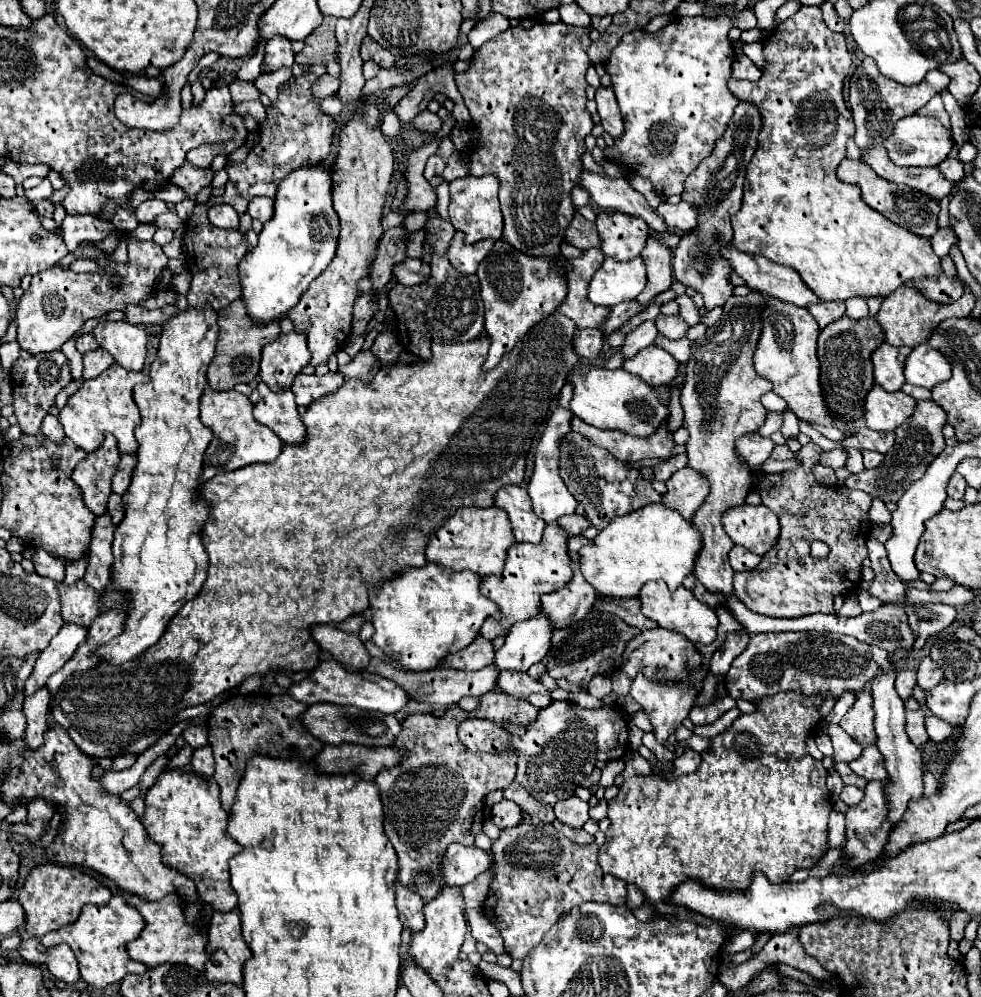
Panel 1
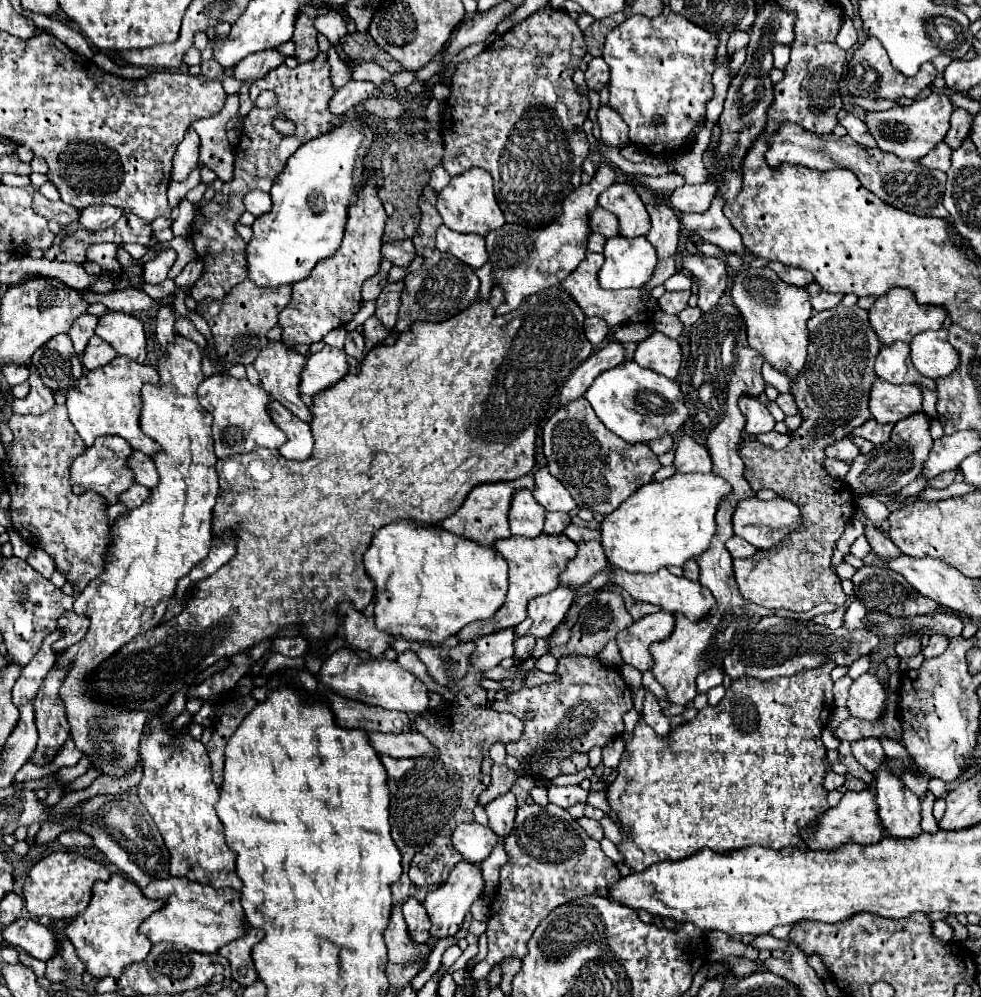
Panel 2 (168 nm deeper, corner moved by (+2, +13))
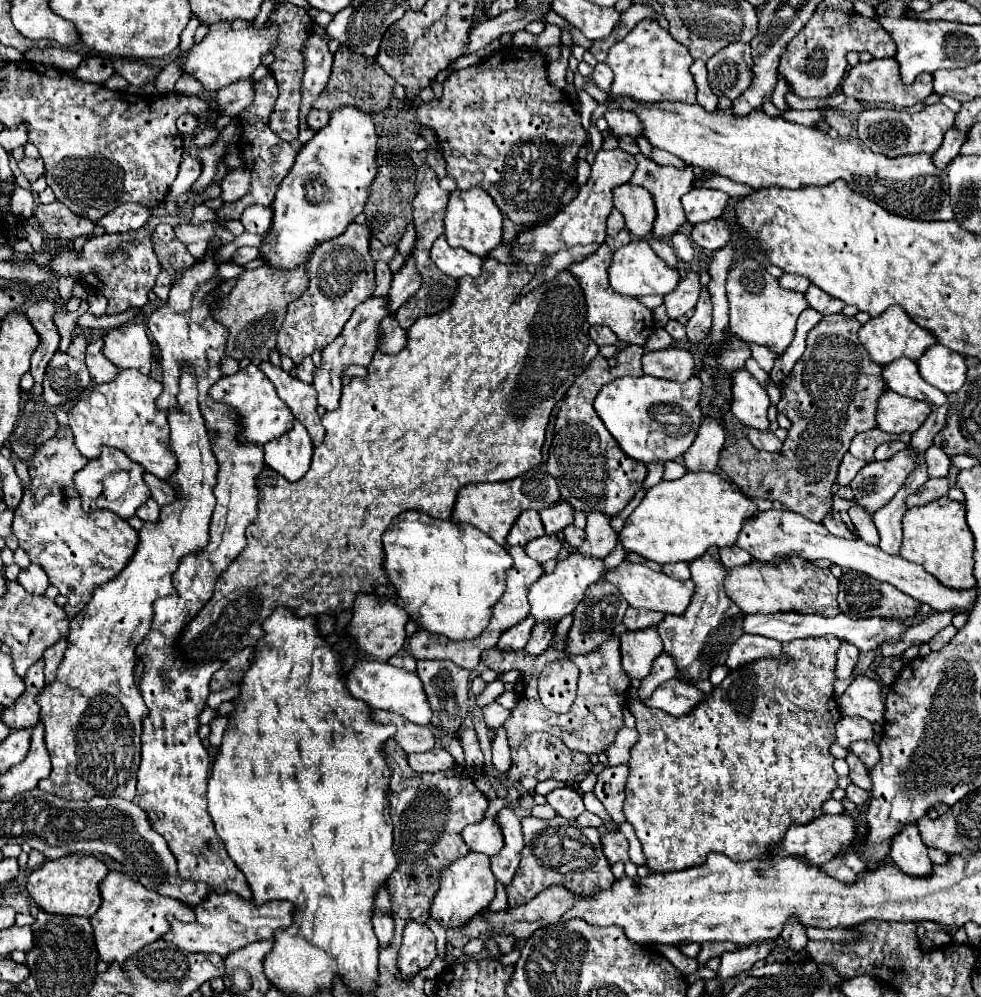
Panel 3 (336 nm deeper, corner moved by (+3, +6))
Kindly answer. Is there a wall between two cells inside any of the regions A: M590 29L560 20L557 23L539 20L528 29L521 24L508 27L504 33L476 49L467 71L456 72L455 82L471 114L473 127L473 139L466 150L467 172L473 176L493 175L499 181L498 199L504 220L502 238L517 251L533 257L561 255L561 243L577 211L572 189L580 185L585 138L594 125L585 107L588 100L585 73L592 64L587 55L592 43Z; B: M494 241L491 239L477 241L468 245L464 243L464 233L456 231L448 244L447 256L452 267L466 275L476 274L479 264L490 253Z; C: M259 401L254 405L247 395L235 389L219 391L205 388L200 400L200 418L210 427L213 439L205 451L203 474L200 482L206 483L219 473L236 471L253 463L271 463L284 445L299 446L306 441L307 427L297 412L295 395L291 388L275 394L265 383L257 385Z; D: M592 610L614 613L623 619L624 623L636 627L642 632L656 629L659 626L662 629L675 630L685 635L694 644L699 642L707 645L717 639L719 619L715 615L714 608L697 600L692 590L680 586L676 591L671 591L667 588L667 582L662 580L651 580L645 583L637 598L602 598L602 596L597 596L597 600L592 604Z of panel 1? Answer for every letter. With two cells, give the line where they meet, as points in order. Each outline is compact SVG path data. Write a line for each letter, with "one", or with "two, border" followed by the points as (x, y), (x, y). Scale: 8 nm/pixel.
A: one
B: one
C: two, border (254, 405), (253, 417), (265, 425), (284, 444)
D: two, border (636, 598), (639, 602), (639, 609), (658, 625)

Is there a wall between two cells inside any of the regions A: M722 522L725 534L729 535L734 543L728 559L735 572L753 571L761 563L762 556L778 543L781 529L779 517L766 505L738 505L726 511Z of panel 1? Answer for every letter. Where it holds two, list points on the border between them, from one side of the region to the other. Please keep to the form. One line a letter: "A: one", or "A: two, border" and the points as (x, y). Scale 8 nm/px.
A: two, border (734, 545), (739, 544), (761, 556)

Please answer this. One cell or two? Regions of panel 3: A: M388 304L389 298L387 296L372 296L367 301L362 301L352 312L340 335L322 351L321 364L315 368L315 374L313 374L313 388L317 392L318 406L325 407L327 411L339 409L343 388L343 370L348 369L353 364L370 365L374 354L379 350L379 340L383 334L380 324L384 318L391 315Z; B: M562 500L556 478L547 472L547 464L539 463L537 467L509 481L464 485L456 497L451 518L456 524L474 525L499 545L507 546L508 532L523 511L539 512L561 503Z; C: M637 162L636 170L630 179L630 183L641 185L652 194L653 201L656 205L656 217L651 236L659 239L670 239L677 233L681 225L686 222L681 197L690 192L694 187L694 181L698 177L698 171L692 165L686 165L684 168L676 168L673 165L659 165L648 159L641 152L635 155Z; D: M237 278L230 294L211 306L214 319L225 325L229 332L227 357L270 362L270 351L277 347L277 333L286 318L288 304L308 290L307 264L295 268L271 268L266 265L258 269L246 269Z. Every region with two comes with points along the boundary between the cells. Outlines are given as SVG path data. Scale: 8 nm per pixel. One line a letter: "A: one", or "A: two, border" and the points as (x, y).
A: one
B: one
C: one
D: one

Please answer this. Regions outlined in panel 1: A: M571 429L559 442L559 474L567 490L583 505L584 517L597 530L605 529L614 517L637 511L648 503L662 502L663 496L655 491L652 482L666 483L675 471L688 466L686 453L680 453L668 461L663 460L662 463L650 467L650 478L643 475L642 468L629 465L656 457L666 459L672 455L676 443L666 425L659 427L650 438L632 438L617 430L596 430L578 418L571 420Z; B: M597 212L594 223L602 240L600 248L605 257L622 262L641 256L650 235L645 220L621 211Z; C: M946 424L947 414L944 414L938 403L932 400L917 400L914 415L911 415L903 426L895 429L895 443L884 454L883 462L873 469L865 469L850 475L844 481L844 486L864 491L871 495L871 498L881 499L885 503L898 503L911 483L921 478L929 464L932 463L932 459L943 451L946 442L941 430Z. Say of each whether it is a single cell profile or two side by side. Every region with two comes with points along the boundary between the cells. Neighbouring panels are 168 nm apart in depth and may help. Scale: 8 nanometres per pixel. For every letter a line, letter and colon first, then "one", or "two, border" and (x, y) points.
A: two, border (571, 430), (586, 435), (599, 446), (606, 448), (617, 459), (630, 462)
B: one
C: one

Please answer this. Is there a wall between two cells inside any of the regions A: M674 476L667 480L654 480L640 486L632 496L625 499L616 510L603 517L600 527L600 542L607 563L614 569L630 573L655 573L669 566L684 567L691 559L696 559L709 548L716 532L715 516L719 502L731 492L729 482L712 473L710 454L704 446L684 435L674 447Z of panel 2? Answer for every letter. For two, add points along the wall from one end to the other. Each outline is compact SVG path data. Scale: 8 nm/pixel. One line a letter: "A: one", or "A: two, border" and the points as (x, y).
A: two, border (675, 473), (693, 472), (711, 473)

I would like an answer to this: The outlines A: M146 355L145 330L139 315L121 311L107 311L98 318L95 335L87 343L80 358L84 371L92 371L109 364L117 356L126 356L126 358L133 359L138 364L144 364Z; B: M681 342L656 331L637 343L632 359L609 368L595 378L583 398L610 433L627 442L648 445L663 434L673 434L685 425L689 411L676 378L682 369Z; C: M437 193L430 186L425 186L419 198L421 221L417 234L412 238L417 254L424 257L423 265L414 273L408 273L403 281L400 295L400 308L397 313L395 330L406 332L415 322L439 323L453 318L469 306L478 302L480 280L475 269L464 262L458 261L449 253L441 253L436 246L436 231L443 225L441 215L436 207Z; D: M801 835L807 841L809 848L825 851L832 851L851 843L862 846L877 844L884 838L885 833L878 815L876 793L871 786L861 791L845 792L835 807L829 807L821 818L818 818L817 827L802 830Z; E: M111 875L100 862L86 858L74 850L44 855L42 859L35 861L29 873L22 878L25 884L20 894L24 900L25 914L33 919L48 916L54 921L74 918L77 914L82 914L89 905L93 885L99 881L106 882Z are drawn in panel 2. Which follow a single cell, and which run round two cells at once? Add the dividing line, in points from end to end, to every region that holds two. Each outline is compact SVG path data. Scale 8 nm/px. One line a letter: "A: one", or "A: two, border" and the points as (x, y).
A: two, border (95, 335), (104, 339), (118, 355)
B: two, border (631, 359), (643, 367), (675, 379)
C: one
D: one
E: one

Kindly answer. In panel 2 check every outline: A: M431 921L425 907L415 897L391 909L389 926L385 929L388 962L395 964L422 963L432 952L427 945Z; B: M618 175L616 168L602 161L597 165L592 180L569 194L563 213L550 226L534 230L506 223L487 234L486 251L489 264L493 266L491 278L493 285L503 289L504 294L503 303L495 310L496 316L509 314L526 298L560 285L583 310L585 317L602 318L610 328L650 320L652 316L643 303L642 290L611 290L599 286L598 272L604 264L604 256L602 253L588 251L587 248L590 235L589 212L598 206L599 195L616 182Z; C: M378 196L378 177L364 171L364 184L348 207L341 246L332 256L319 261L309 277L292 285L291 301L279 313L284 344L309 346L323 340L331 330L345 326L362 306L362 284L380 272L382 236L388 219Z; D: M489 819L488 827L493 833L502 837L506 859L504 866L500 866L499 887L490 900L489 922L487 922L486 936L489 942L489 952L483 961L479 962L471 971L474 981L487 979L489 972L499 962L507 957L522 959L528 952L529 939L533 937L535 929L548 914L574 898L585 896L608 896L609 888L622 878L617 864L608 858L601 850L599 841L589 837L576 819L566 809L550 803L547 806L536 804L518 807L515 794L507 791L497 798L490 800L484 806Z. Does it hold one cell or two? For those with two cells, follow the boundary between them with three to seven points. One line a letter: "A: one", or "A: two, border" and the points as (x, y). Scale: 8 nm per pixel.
A: two, border (400, 904), (399, 907), (409, 935), (414, 940), (425, 943)
B: two, border (588, 251), (575, 267), (560, 284)
C: one
D: two, border (518, 807), (515, 810), (512, 830), (503, 838)

